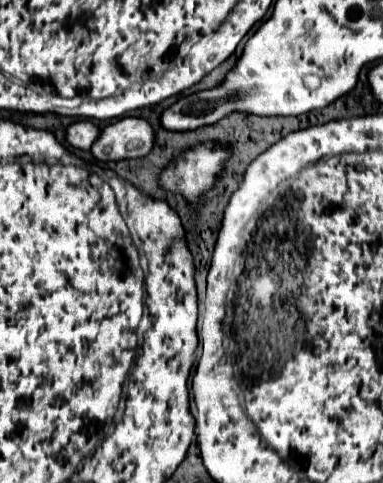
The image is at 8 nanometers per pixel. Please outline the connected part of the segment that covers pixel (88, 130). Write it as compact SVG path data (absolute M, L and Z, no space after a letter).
M89 120L73 122L71 126L67 126L67 132L65 132L65 140L79 150L89 150L97 136L99 136L99 128L93 126Z

